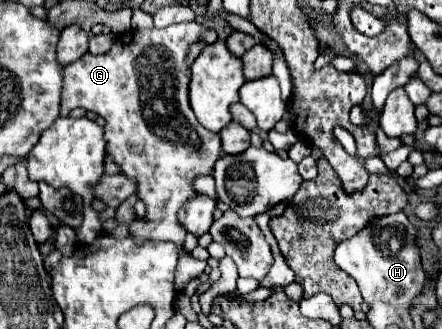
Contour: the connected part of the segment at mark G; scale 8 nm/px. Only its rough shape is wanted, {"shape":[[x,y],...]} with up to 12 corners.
{"shape":[[203,25],[129,31],[63,71],[61,115],[105,119],[137,181],[137,241],[183,243],[177,211],[221,139],[189,107]]}

